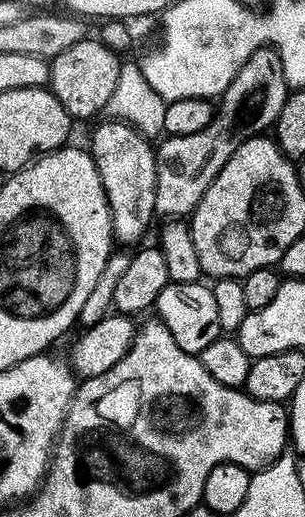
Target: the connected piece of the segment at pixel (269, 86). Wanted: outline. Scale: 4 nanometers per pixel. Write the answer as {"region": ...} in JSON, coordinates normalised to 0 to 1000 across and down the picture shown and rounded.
{"region":[[[908,93],[843,95],[787,130],[774,153],[721,190],[721,201],[689,234],[656,253],[616,261],[544,261],[515,275],[511,300],[511,400],[508,414],[541,424],[610,424],[669,385],[669,369],[721,338],[734,315],[761,308],[761,292],[813,265],[882,251],[905,238],[944,178],[931,122],[918,122]]]}

